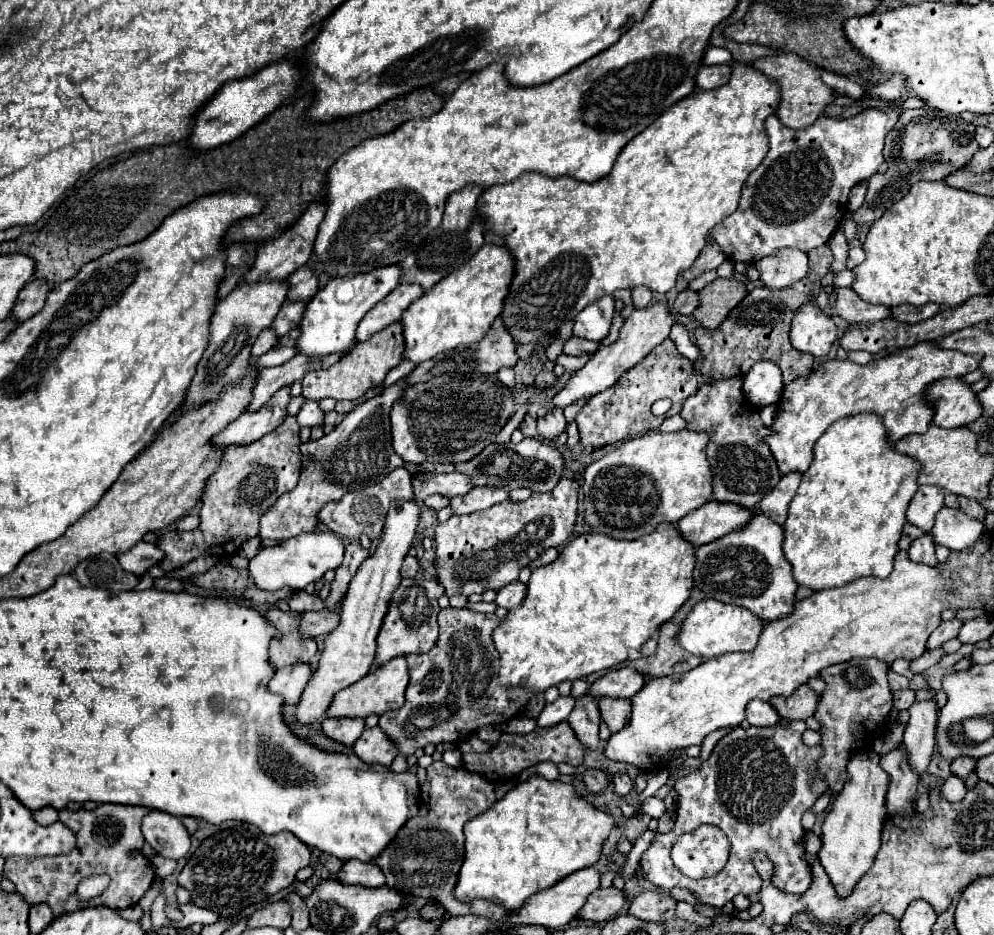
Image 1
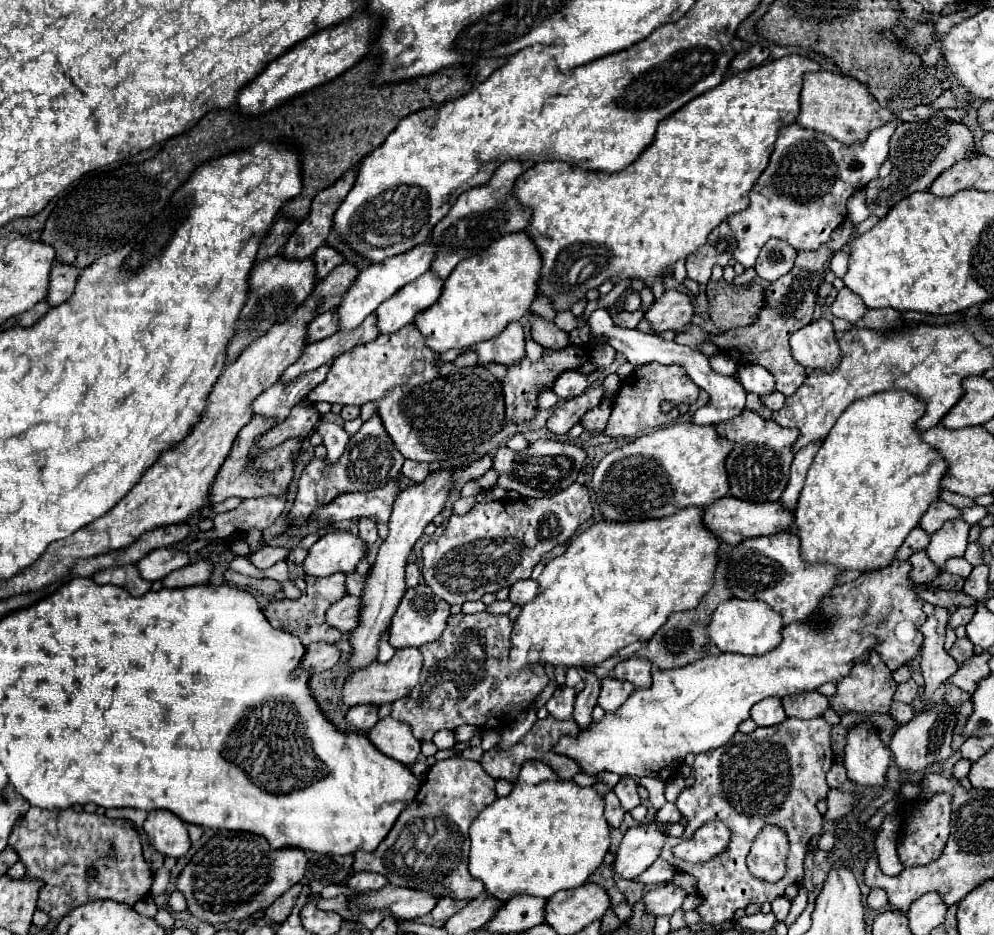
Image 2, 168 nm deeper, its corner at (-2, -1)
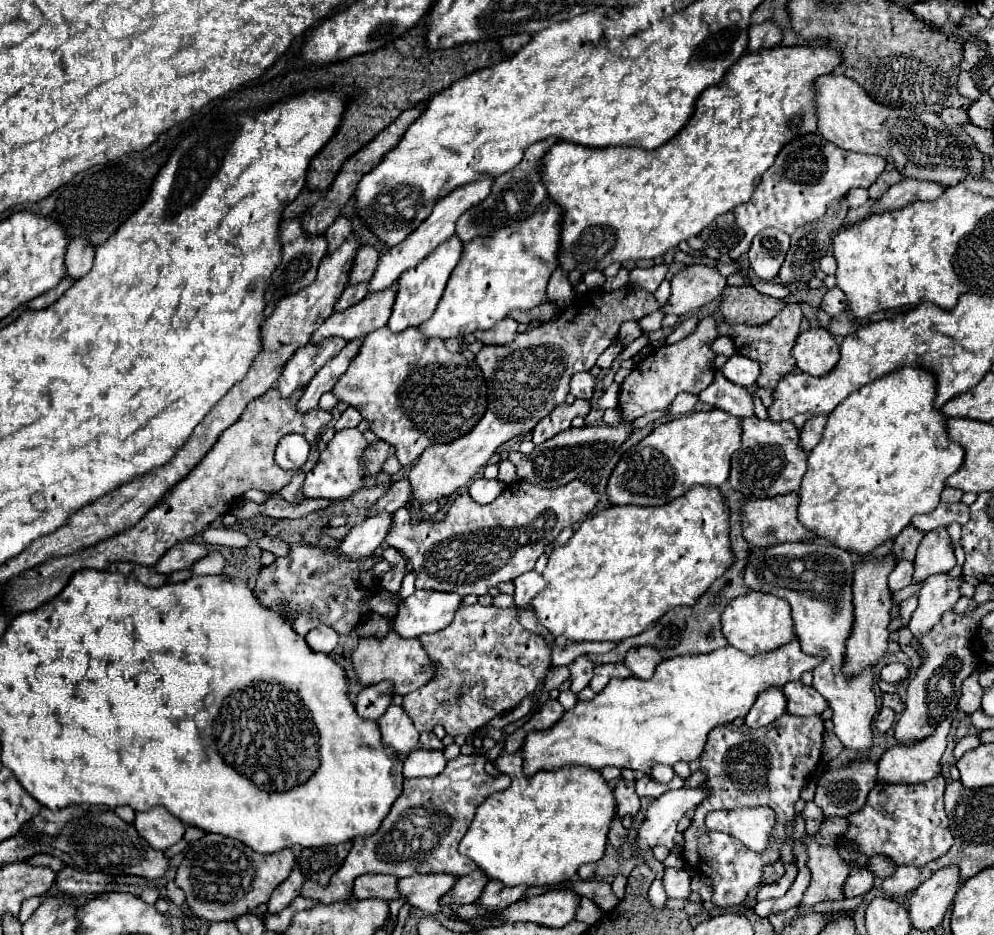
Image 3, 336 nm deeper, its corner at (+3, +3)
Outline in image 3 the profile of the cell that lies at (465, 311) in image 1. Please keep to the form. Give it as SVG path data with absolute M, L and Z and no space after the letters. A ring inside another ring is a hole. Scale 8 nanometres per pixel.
M545 200L545 204L527 220L509 224L491 236L465 244L461 260L451 272L433 316L417 326L421 334L449 340L477 330L489 330L511 310L531 310L541 304L545 300L547 280L557 268L559 222L561 210L557 210L551 200Z

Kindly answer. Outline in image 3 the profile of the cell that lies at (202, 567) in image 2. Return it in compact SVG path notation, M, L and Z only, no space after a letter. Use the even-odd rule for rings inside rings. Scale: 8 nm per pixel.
M211 550L207 556L199 558L193 566L191 566L191 574L193 576L205 576L205 574L221 574L225 566L225 558L221 552Z

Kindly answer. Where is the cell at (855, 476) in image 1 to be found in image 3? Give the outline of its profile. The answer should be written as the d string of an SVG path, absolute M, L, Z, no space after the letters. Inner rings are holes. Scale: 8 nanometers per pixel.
M903 368L849 394L831 414L821 442L809 452L807 472L799 488L799 522L837 548L871 554L877 546L893 540L917 514L937 508L945 480L963 464L963 448L949 442L945 416L933 408L933 380L917 368Z

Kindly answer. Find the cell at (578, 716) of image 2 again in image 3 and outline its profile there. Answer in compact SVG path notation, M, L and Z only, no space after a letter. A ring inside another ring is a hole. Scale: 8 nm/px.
M579 656L575 662L569 664L569 670L571 670L571 692L573 694L579 694L591 682L593 662L587 660L585 656Z

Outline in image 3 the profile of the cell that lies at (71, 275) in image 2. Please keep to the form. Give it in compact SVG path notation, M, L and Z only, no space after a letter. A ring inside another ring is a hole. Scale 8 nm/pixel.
M73 240L67 246L67 254L65 254L67 278L71 278L71 280L83 278L93 266L93 256L95 256L95 248L89 248L85 244L85 240Z

